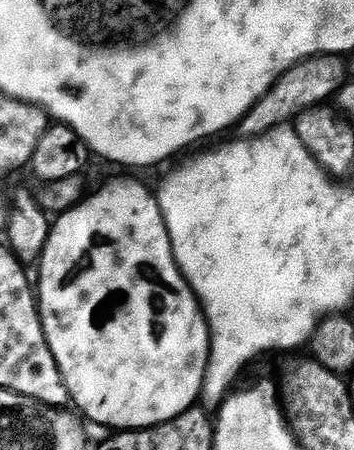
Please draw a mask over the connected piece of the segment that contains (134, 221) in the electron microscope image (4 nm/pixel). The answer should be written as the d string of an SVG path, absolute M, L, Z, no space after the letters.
M113 179L110 183L103 184L94 195L86 194L70 211L64 211L63 214L56 216L49 229L49 240L41 254L39 270L41 270L41 284L36 284L35 295L39 300L43 333L55 357L55 365L59 365L59 373L67 385L72 406L90 424L93 422L101 427L117 427L113 429L118 432L139 431L143 427L154 427L179 417L200 400L201 386L209 364L209 323L201 311L201 302L197 300L196 293L183 277L175 261L165 218L159 209L157 196L152 190L148 191L137 179Z

